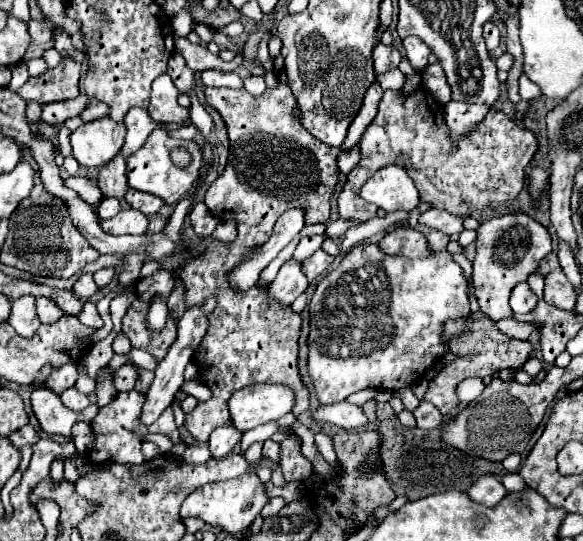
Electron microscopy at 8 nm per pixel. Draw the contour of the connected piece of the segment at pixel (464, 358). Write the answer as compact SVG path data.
M461 317L457 321L447 321L445 339L447 339L445 345L449 347L449 351L457 353L459 359L453 361L449 367L445 367L437 377L433 377L429 383L429 391L425 393L425 401L433 403L443 415L449 415L457 407L459 401L455 395L455 387L463 379L489 377L507 367L519 369L531 355L531 345L527 341L519 341L519 339L511 339L503 335L489 317L481 317L475 321L467 321L467 317Z

